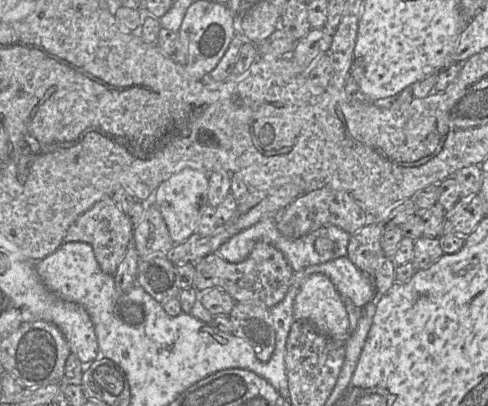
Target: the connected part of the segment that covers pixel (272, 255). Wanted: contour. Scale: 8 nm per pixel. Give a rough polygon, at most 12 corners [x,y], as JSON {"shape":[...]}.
{"shape":[[258,242],[247,258],[217,252],[197,261],[194,288],[218,287],[236,303],[272,308],[293,269],[280,250]]}

